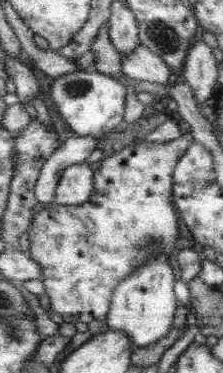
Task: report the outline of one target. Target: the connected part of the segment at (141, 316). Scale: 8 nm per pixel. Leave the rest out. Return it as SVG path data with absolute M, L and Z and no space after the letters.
M157 254L148 263L138 267L137 272L125 278L115 290L107 318L108 328L125 332L137 347L146 348L162 340L175 325L179 298L175 291L176 268L168 263L167 254Z

